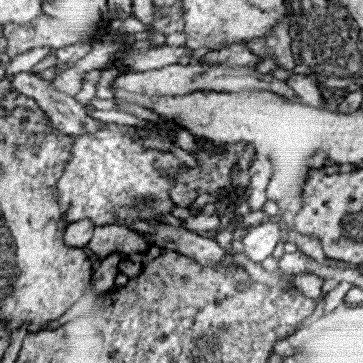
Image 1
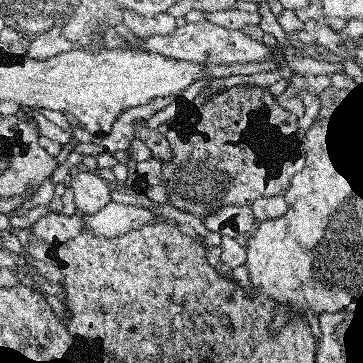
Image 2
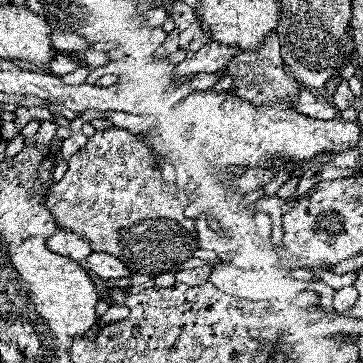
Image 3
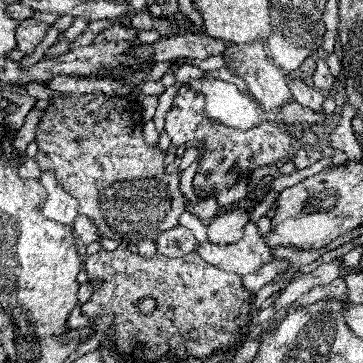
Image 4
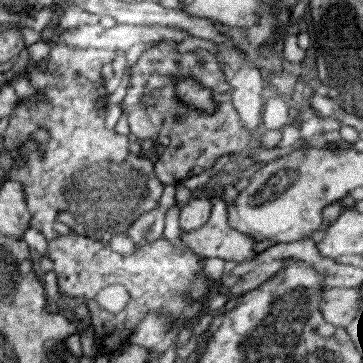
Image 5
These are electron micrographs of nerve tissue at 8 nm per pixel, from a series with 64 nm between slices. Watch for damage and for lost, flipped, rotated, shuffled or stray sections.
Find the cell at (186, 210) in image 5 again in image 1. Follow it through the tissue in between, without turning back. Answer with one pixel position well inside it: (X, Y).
(260, 242)

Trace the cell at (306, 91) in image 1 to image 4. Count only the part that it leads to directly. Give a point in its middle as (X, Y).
(305, 96)

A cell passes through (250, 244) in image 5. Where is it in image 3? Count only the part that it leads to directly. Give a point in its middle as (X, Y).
(254, 285)

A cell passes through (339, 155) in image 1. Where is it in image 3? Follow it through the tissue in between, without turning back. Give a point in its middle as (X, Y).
(229, 131)

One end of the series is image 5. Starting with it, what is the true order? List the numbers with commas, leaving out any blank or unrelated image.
5, 4, 3, 2, 1

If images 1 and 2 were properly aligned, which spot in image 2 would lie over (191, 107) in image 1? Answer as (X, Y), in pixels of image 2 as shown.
(178, 70)

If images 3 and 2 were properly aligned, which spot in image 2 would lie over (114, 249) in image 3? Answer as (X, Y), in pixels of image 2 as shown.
(234, 198)

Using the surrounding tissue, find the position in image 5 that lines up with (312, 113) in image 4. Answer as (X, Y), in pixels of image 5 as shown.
(280, 89)

